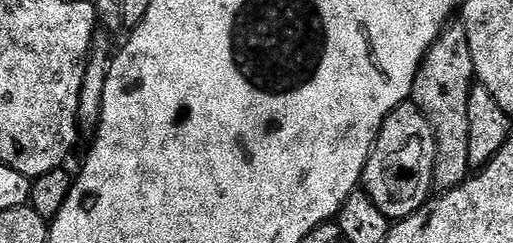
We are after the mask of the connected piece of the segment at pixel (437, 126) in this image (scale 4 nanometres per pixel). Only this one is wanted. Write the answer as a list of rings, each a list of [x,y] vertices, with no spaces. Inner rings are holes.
[[[452,22],[442,35],[430,46],[420,63],[414,78],[411,103],[422,110],[426,122],[436,135],[436,165],[434,166],[433,185],[437,189],[456,188],[470,175],[470,117],[468,102],[470,90],[474,87],[476,71],[474,58],[470,58],[470,42],[466,38],[463,23]]]

